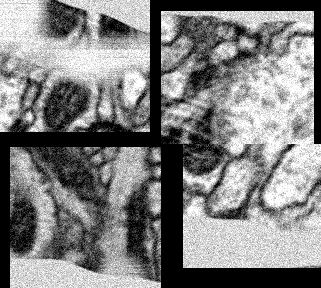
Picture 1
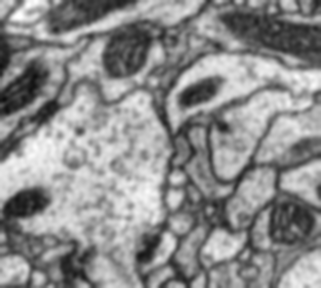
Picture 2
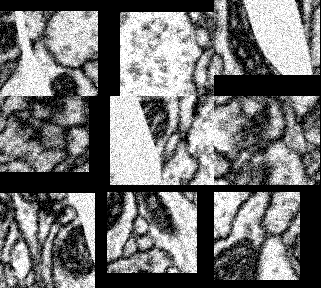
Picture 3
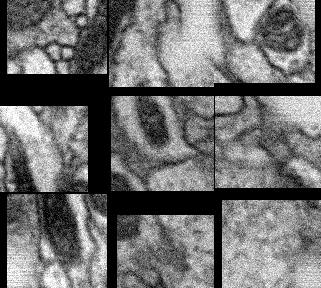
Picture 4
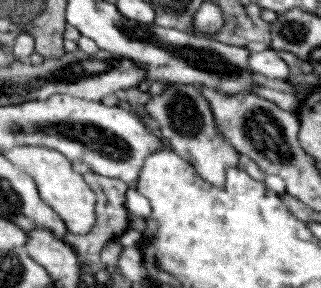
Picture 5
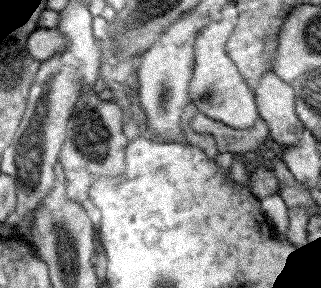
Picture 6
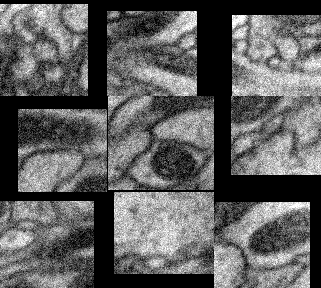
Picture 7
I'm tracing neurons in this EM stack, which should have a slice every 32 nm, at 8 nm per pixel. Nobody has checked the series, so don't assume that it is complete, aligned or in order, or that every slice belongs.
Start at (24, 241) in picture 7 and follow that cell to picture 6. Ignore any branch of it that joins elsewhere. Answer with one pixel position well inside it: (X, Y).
(2, 196)

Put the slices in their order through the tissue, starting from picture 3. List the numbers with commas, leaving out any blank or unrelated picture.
3, 7, 5, 1, 4, 2, 6

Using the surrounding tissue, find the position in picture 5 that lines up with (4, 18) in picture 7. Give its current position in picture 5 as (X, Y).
(156, 223)

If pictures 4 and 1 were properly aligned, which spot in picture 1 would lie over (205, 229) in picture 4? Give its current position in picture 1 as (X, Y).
(297, 78)

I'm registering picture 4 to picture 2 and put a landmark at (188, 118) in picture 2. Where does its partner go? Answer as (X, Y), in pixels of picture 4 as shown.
(178, 134)

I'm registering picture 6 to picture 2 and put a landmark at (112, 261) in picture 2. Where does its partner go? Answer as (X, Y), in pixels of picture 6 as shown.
(258, 263)

